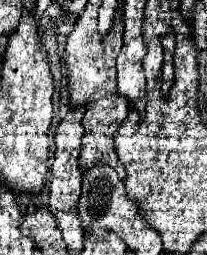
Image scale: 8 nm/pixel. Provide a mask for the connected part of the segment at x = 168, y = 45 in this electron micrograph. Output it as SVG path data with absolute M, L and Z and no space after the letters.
M168 31L168 33L162 37L162 47L164 51L164 62L170 61L170 63L173 63L175 36L172 31Z

